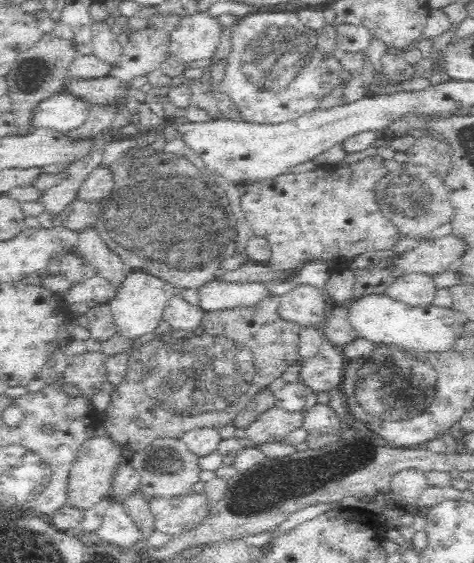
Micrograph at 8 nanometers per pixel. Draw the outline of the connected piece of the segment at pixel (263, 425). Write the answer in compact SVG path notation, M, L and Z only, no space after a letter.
M274 405L245 428L247 438L256 446L280 442L292 430L299 427L302 414L303 411L290 413Z

